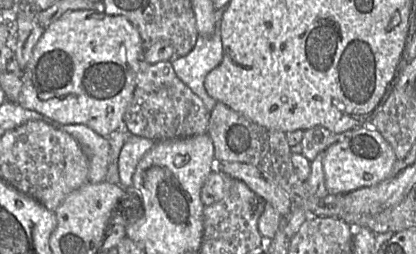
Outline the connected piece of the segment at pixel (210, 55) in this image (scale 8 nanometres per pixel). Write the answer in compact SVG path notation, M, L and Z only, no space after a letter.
M217 23L217 28L213 35L202 36L199 34L195 47L187 55L183 57L174 57L171 60L171 65L177 77L203 101L209 112L215 107L217 101L206 92L204 80L207 74L221 63L222 59L223 46Z

